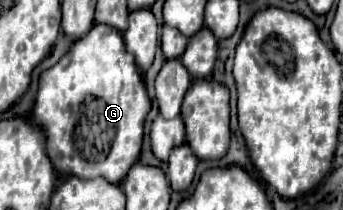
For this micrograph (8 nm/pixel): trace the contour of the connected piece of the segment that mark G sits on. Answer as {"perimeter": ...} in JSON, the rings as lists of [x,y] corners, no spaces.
{"perimeter":[[[94,24],[52,68],[40,74],[34,122],[48,134],[46,152],[62,174],[102,176],[120,184],[138,160],[148,112],[150,98],[134,56],[126,52],[122,34],[106,24]]]}

